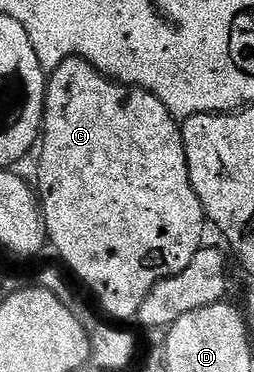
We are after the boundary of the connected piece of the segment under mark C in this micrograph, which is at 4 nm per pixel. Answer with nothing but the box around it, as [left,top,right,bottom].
[35,58,206,319]

